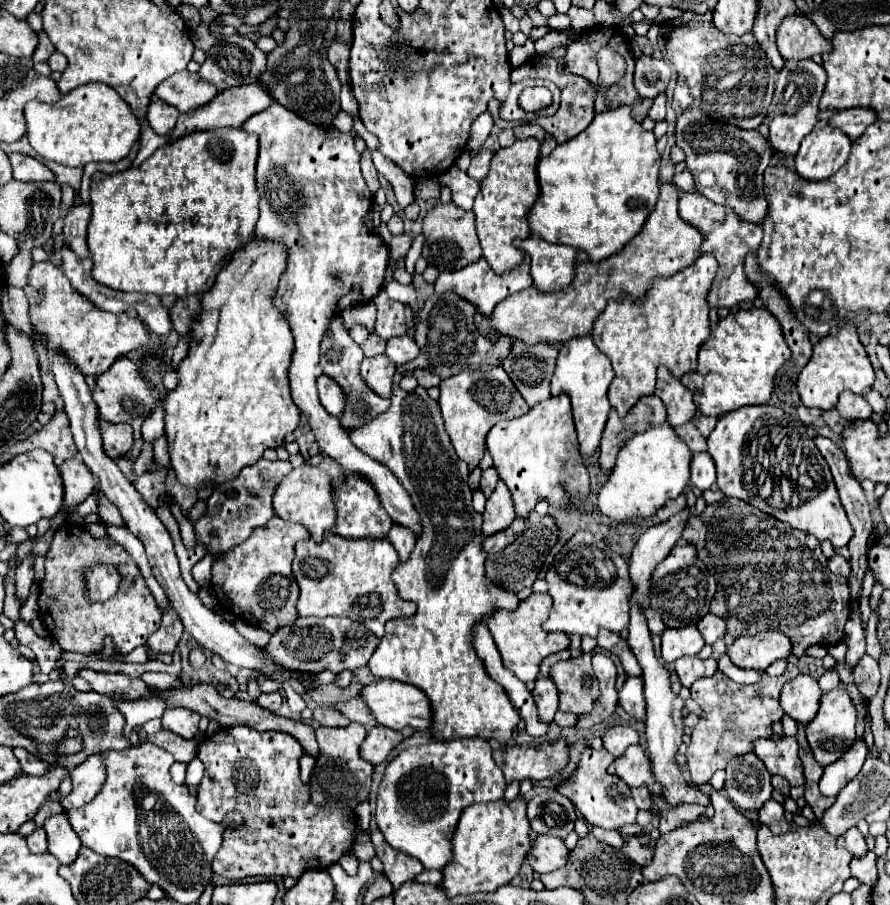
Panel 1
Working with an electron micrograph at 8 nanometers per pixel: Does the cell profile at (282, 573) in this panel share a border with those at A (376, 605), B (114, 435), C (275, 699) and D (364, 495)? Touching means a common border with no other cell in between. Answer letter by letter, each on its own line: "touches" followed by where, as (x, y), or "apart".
A: touches (294, 575)
B: apart
C: apart
D: apart

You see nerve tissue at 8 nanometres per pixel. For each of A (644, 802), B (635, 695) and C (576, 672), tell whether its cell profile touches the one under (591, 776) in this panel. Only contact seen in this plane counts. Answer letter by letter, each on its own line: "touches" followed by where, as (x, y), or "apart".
A: touches (633, 799)
B: apart
C: apart

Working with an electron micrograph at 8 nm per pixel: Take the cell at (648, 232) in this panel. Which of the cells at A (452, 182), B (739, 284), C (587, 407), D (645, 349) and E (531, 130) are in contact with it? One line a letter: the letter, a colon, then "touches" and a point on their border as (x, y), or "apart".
A: apart
B: touches (686, 223)
C: touches (577, 336)
D: touches (614, 299)
E: apart

